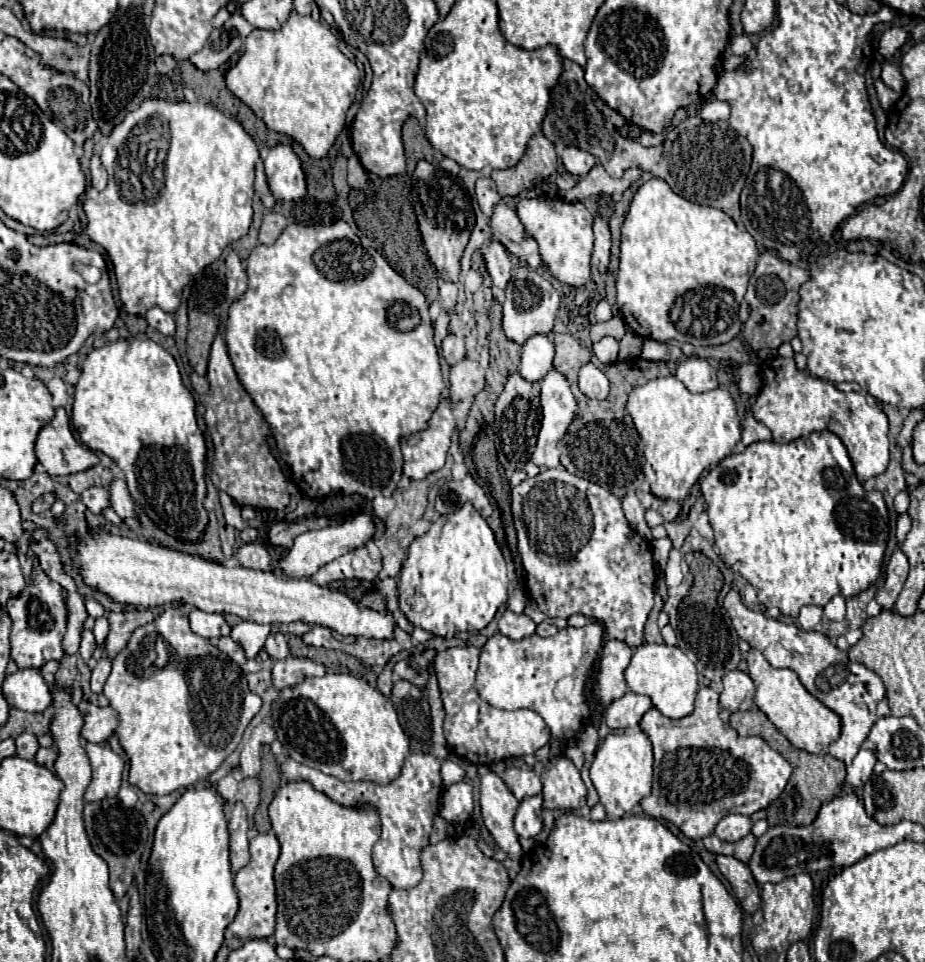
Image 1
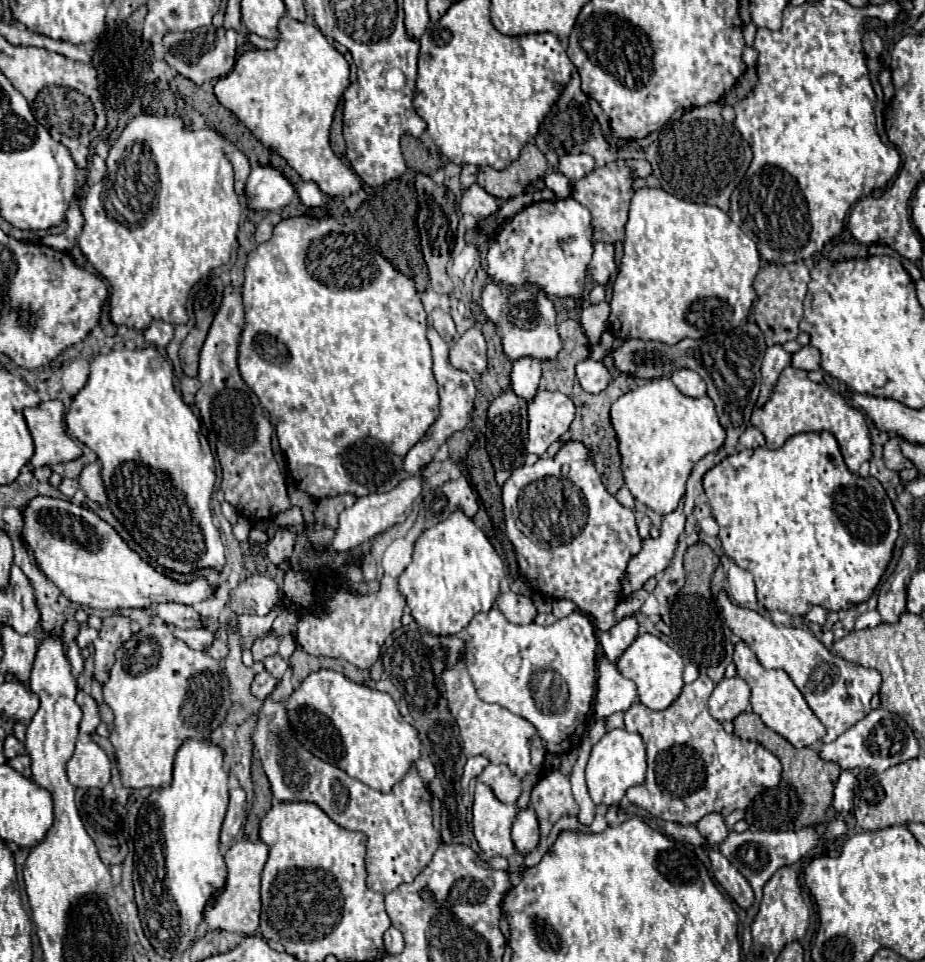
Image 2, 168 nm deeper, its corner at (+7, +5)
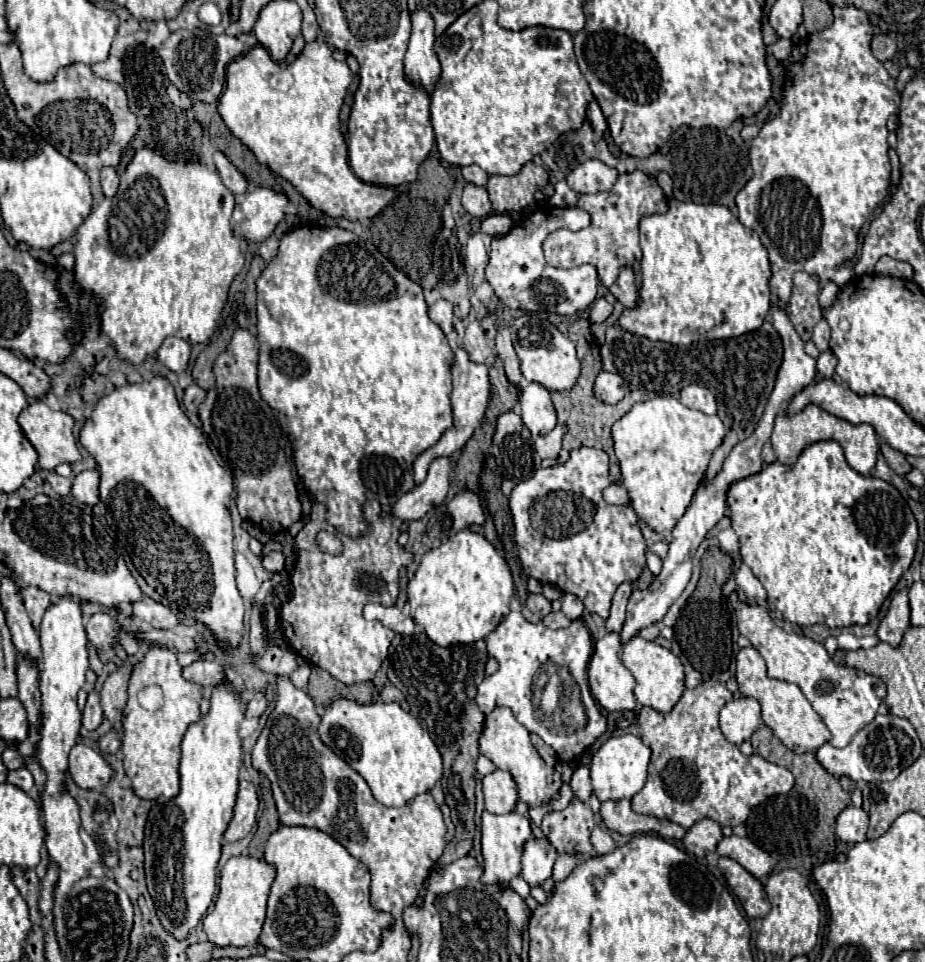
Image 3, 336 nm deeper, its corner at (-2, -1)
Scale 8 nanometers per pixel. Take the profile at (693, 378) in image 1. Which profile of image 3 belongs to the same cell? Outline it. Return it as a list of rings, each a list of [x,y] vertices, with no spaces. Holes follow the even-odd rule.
[[[689,385],[681,391],[681,403],[691,407],[691,409],[697,409],[705,415],[715,415],[717,413],[717,405],[715,405],[715,397],[705,389],[705,387],[699,387],[699,385]]]

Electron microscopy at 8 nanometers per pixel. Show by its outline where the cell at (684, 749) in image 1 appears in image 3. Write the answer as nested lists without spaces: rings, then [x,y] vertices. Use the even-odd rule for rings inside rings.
[[[705,681],[697,685],[695,689],[685,689],[679,703],[669,713],[659,713],[651,707],[641,709],[637,723],[641,729],[643,743],[647,743],[651,749],[651,763],[649,763],[649,777],[643,791],[639,791],[639,795],[631,799],[633,811],[643,815],[653,815],[659,819],[669,819],[685,829],[689,829],[699,819],[713,819],[721,827],[725,825],[735,827],[745,823],[751,809],[759,805],[761,801],[765,801],[767,797],[789,793],[789,789],[793,787],[791,771],[787,771],[785,767],[773,765],[759,755],[745,757],[739,751],[739,747],[723,739],[723,733],[719,729],[719,711],[731,699],[733,699],[733,693],[723,683]]]

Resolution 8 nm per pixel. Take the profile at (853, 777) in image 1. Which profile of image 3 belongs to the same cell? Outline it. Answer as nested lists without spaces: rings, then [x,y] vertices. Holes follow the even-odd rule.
[[[849,805],[837,817],[837,831],[835,833],[843,843],[855,845],[855,843],[861,843],[867,839],[865,837],[867,827],[869,827],[869,815],[863,809]]]

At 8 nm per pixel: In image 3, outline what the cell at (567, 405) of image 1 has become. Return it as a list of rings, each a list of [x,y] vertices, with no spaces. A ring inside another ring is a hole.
[[[557,425],[551,433],[535,439],[535,447],[537,447],[537,451],[539,451],[539,455],[541,455],[543,459],[547,459],[547,457],[557,457],[557,455],[559,455],[559,451],[561,451],[561,439],[563,439],[565,431],[567,431],[567,427]]]

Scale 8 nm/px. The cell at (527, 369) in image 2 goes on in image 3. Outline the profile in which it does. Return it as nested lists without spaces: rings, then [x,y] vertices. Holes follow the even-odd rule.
[[[529,383],[527,387],[523,387],[519,405],[521,419],[533,437],[545,435],[557,425],[549,391],[545,387],[539,387],[539,383]]]

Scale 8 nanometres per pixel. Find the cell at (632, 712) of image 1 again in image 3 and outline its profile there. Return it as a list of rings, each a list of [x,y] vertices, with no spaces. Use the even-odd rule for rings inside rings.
[[[607,633],[603,639],[595,641],[595,649],[589,661],[589,685],[591,685],[591,693],[597,699],[597,703],[613,713],[613,711],[625,711],[625,709],[635,709],[635,677],[629,673],[629,669],[623,665],[621,657],[621,641],[617,633]]]

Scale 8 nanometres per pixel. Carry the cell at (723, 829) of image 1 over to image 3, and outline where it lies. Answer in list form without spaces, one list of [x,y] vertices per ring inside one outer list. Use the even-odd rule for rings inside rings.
[[[701,819],[687,829],[681,841],[691,853],[695,853],[697,857],[703,857],[707,851],[715,851],[719,839],[723,839],[721,827],[711,819]]]

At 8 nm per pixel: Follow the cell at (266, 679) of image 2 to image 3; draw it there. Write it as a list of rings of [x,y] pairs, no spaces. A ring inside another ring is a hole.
[[[257,693],[249,703],[247,703],[247,711],[245,711],[245,717],[247,719],[253,719],[253,717],[261,717],[263,711],[267,709],[267,699],[265,699],[265,693]]]

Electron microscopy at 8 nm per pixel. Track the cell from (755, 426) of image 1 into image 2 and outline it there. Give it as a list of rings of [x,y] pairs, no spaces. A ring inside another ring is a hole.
[[[748,427],[740,435],[740,449],[754,449],[754,447],[762,447],[762,445],[764,445],[764,435],[756,427]]]

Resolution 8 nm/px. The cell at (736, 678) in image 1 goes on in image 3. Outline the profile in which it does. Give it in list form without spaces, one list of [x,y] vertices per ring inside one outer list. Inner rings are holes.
[[[739,695],[721,709],[719,721],[725,739],[733,745],[741,745],[743,741],[749,741],[761,725],[759,701]]]

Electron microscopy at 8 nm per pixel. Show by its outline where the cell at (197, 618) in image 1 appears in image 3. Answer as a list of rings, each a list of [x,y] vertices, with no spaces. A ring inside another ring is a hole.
[[[151,599],[135,601],[131,603],[131,607],[133,607],[133,619],[143,621],[155,629],[173,629],[179,625],[177,615],[169,607],[155,603]]]

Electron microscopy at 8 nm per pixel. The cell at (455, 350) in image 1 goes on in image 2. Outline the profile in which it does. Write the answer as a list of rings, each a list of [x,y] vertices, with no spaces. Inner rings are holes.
[[[434,309],[430,313],[430,319],[432,319],[432,325],[442,335],[444,341],[450,343],[456,337],[456,327],[454,327],[454,321],[452,321],[452,317],[448,313],[444,313],[442,309]]]

